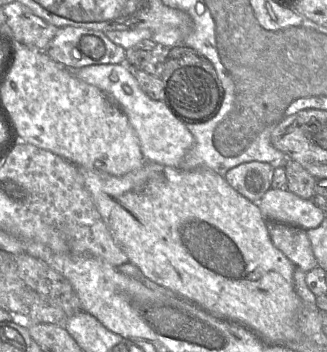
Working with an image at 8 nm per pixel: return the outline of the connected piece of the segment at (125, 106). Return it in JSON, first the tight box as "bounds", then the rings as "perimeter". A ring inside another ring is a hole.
{"bounds":[71,64,194,168],"perimeter":[[[123,64],[91,65],[71,70],[86,83],[108,95],[126,114],[135,130],[145,162],[178,168],[194,143],[194,137],[185,122],[177,116],[164,100],[151,99],[140,87],[131,68]]]}

